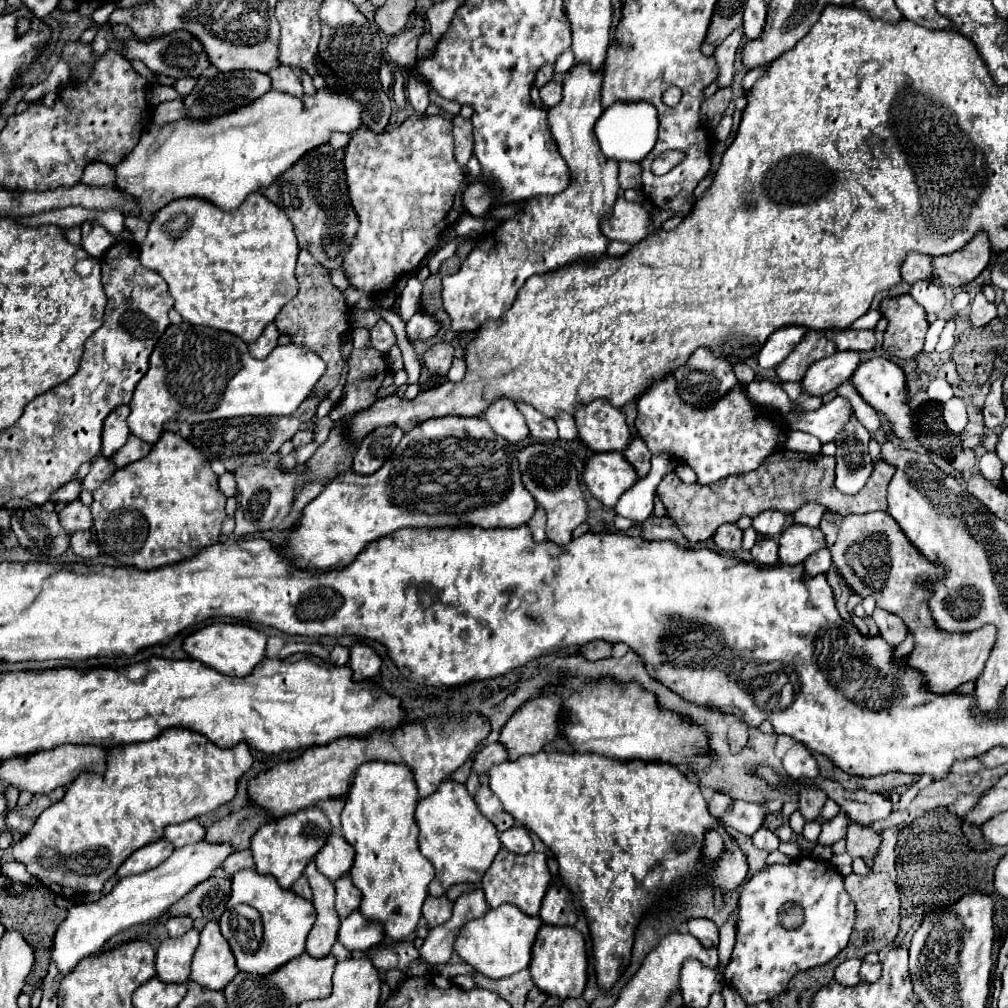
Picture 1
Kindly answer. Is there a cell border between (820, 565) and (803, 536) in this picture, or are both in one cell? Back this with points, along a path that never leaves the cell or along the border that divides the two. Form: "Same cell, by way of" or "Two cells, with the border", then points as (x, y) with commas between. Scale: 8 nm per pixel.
Two cells, with the border (804, 563), (809, 558), (809, 555), (812, 555), (813, 553), (815, 553), (815, 551), (819, 551), (819, 549), (826, 548)

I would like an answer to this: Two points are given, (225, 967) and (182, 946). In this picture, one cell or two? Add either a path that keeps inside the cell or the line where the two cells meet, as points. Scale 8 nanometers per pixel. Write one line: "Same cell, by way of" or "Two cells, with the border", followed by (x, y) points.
Two cells, with the border (190, 978), (193, 953), (199, 946), (200, 933)

